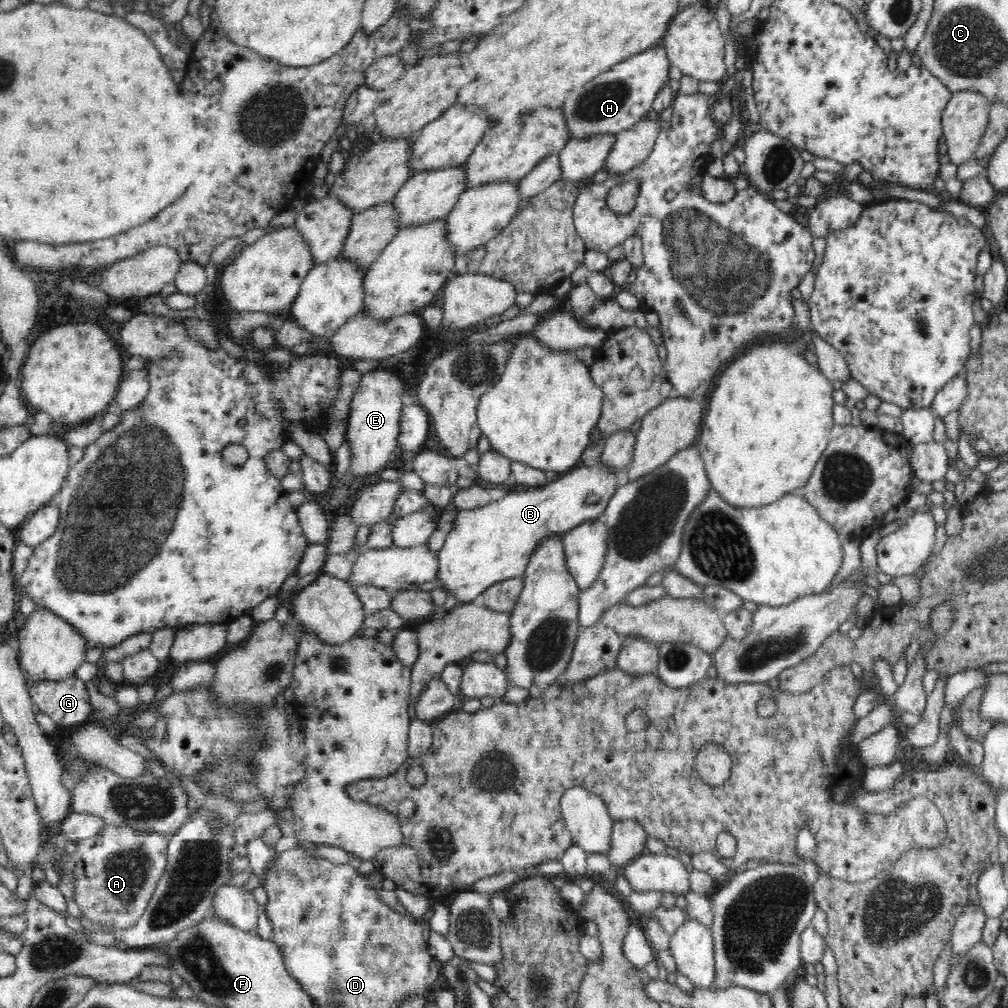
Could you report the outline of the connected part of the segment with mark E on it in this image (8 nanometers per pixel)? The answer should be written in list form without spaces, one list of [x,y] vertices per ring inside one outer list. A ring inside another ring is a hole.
[[[372,370],[361,377],[349,406],[346,428],[346,440],[351,452],[350,473],[352,475],[365,477],[386,468],[390,454],[398,445],[402,408],[405,408],[402,403],[404,392],[406,392],[406,384],[394,372]]]

